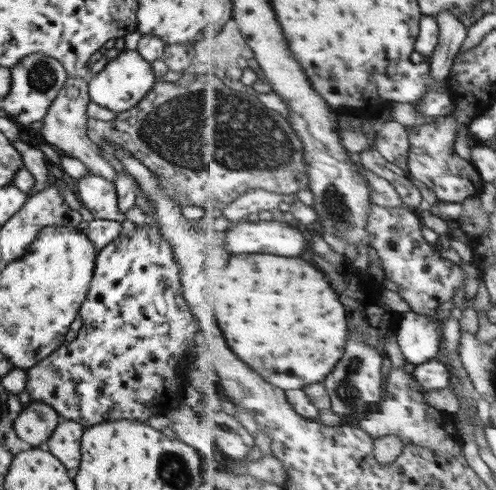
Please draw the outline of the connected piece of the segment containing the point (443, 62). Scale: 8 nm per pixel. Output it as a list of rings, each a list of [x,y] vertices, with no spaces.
[[[444,10],[435,16],[439,23],[440,35],[434,56],[430,60],[432,77],[438,81],[449,78],[459,50],[465,42],[468,22],[455,16],[453,12]]]

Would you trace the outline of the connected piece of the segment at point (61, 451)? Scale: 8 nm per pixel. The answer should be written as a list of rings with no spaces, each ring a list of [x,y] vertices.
[[[61,419],[53,429],[49,440],[47,440],[47,450],[67,468],[67,470],[77,470],[79,464],[79,438],[81,430],[80,424],[72,420]]]

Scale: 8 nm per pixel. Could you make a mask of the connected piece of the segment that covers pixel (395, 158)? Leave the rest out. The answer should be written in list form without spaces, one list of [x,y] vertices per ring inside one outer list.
[[[395,120],[387,122],[387,125],[376,136],[376,148],[386,158],[388,165],[397,165],[409,172],[410,132],[400,122]]]

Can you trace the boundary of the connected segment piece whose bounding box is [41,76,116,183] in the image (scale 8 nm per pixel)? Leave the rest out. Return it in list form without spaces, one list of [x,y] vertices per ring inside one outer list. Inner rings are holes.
[[[69,78],[64,80],[63,86],[59,89],[57,96],[50,102],[49,108],[41,119],[41,133],[44,143],[55,148],[59,153],[71,158],[77,158],[84,164],[87,172],[95,176],[102,176],[109,182],[114,182],[116,173],[109,162],[101,155],[104,149],[98,147],[88,139],[85,122],[85,108],[90,101],[87,92],[87,78]]]

